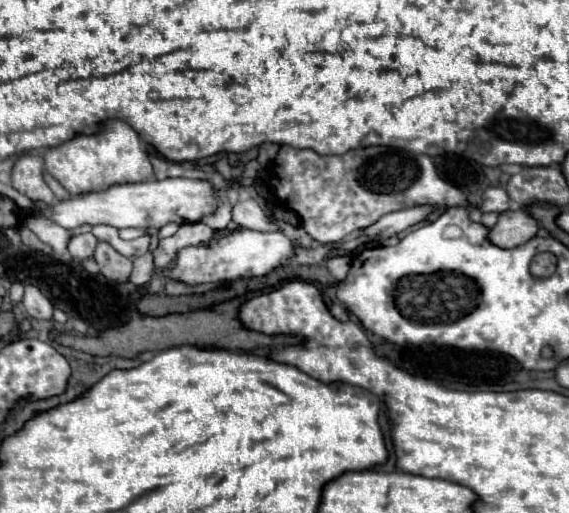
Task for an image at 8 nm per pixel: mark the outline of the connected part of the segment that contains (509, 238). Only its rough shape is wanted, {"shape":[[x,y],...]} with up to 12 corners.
{"shape":[[523,209],[503,211],[487,239],[513,249],[533,239],[537,221]]}

